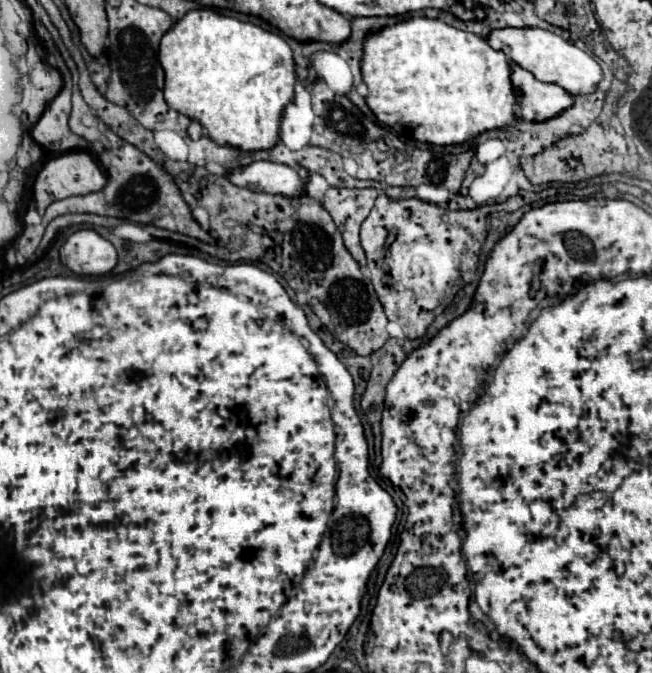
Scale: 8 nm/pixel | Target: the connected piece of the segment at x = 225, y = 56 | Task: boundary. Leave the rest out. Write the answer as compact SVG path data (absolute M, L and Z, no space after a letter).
M197 8L197 10L189 10L181 20L177 20L165 34L163 34L163 40L161 40L161 46L159 46L159 62L163 66L163 72L165 72L165 88L163 88L163 94L165 94L165 100L171 108L175 108L177 112L183 112L185 116L201 122L201 126L207 128L207 136L221 144L221 146L233 146L233 148L239 148L243 152L253 152L253 150L267 150L271 146L275 146L277 138L279 138L279 120L281 120L281 114L283 114L283 108L293 100L293 88L295 88L295 62L293 62L293 52L291 48L287 46L287 42L283 40L283 36L279 36L277 32L271 32L271 30L265 30L257 24L251 24L251 22L241 22L233 16L225 16L225 14L219 14L211 8Z

